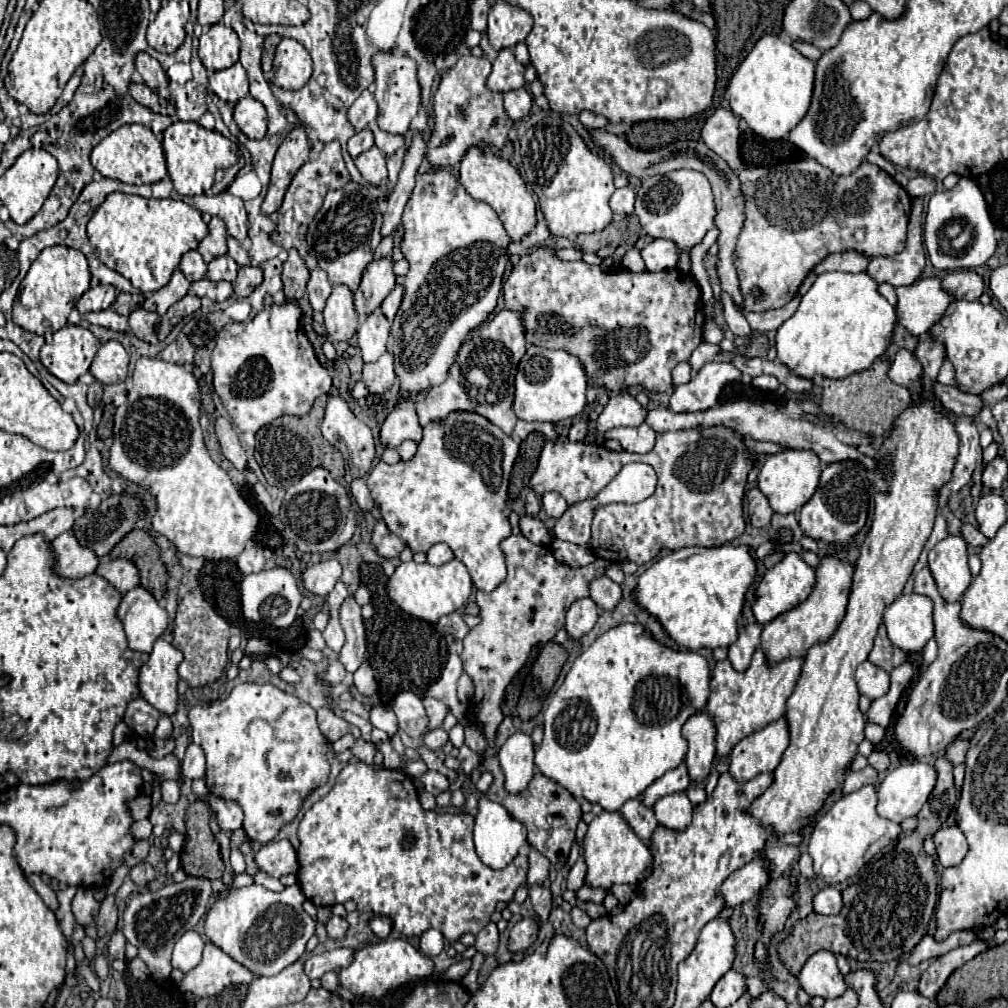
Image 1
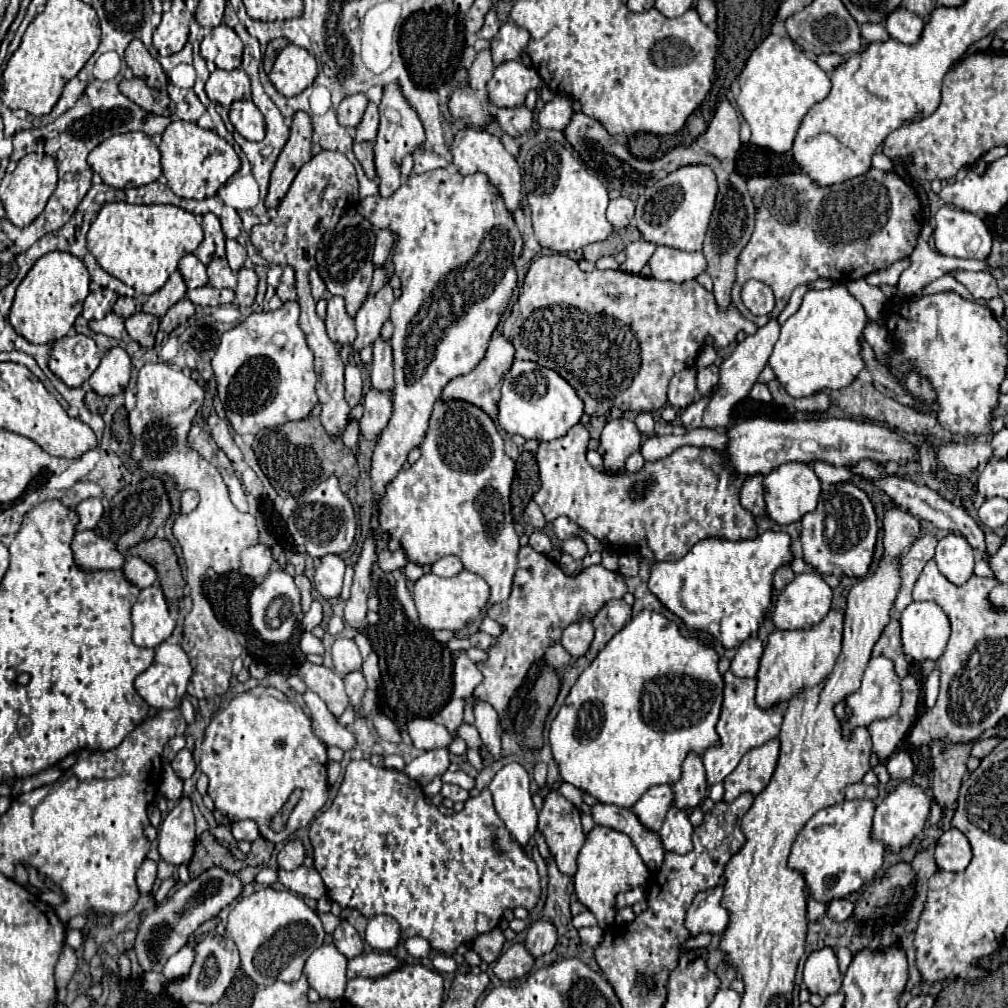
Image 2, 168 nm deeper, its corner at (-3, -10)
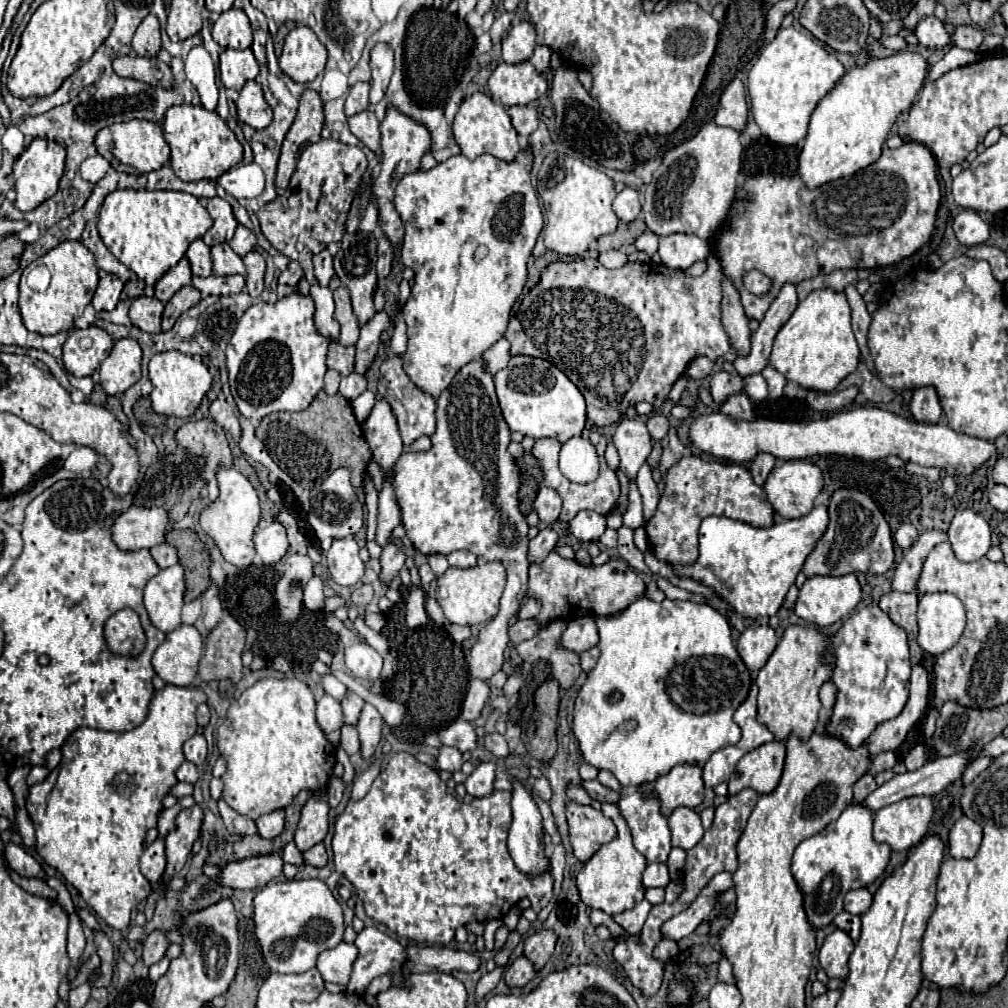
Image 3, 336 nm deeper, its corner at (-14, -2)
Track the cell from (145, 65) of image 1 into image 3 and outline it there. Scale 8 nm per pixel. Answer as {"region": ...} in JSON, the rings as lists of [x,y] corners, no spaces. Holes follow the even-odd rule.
{"region":[[[149,13],[141,25],[137,27],[131,43],[133,51],[141,57],[155,57],[161,49],[161,31],[159,31],[159,19],[157,15]]]}

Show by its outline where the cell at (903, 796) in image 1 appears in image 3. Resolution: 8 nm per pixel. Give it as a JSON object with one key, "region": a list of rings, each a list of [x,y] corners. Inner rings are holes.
{"region":[[[907,797],[887,805],[873,817],[873,839],[887,843],[891,851],[909,851],[927,835],[933,813],[929,797]]]}

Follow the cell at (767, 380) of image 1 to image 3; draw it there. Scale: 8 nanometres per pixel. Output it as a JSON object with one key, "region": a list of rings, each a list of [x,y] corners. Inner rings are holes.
{"region":[[[761,373],[743,377],[743,389],[745,389],[747,397],[753,401],[763,401],[767,397],[767,383]]]}

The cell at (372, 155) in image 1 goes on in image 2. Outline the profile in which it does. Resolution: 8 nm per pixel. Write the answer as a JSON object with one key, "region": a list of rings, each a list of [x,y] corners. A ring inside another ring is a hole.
{"region":[[[354,143],[354,155],[364,167],[364,173],[368,179],[376,179],[376,167],[374,167],[374,147],[370,143]]]}

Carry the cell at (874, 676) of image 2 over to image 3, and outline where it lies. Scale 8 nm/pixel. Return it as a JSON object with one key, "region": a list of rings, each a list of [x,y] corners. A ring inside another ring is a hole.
{"region":[[[877,603],[865,605],[861,609],[857,609],[827,641],[827,649],[823,651],[823,661],[827,665],[831,665],[831,681],[837,687],[837,695],[835,695],[835,705],[833,705],[833,713],[825,725],[823,735],[829,737],[839,737],[849,749],[857,749],[861,747],[869,735],[877,729],[877,725],[881,725],[883,721],[895,719],[907,699],[909,699],[909,675],[911,675],[911,663],[909,663],[909,645],[907,645],[907,637],[903,633],[903,629],[899,629],[899,625],[895,625],[887,613],[883,613],[879,609]]]}

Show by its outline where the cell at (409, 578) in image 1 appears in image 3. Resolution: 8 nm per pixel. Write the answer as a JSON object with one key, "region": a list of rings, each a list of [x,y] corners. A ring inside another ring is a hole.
{"region":[[[483,561],[471,569],[449,567],[449,571],[437,579],[435,597],[451,623],[471,627],[485,623],[497,615],[503,587],[505,587],[505,565],[501,561]]]}

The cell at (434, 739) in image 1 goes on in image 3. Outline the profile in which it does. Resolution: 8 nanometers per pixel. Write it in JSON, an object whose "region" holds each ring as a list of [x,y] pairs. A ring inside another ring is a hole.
{"region":[[[443,747],[437,755],[437,769],[443,769],[443,771],[459,771],[463,765],[463,759],[461,759],[461,753],[455,749],[455,747]]]}

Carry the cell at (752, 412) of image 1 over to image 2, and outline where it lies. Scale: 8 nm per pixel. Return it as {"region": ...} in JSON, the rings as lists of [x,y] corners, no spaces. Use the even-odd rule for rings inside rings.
{"region":[[[860,461],[860,465],[852,465],[852,467],[848,467],[848,469],[850,469],[854,475],[872,481],[878,489],[884,489],[884,493],[886,493],[896,505],[900,505],[902,509],[910,511],[914,517],[926,519],[926,521],[934,523],[938,529],[948,529],[948,531],[952,531],[952,533],[960,533],[974,549],[978,549],[978,551],[982,551],[982,553],[986,551],[986,547],[984,547],[984,531],[978,527],[978,523],[976,523],[962,507],[952,505],[952,503],[946,501],[940,493],[928,489],[926,485],[918,485],[916,481],[902,479],[902,477],[896,477],[896,475],[888,475],[888,473],[886,473],[878,463],[874,463],[874,461]]]}

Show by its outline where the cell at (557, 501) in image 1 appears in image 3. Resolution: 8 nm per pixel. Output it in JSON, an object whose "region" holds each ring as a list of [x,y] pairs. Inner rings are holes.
{"region":[[[579,511],[575,519],[569,523],[571,533],[579,541],[597,541],[603,535],[605,527],[607,527],[605,517],[595,511]]]}

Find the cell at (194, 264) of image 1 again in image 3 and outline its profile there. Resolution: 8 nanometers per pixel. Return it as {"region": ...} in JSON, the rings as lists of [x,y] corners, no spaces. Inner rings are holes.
{"region":[[[195,239],[185,257],[189,259],[191,263],[191,271],[193,275],[199,275],[199,277],[209,277],[213,273],[213,263],[211,263],[211,253],[209,253],[209,247],[203,243],[203,239]]]}

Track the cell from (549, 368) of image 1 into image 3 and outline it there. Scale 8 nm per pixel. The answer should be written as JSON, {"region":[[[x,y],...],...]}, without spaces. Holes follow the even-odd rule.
{"region":[[[527,355],[511,357],[509,365],[495,373],[495,389],[499,407],[511,431],[525,437],[541,439],[553,437],[565,443],[571,437],[581,435],[585,427],[585,399],[579,389],[561,373],[555,365],[545,359]]]}

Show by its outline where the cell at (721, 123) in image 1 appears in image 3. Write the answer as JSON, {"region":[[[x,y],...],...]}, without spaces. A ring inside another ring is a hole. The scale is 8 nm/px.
{"region":[[[733,79],[727,85],[727,89],[721,93],[715,123],[743,131],[747,123],[747,115],[749,115],[749,109],[745,99],[745,85],[741,79]]]}

